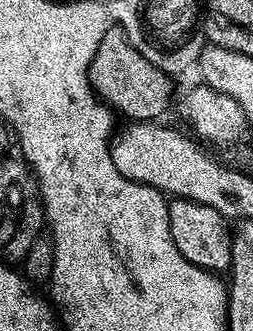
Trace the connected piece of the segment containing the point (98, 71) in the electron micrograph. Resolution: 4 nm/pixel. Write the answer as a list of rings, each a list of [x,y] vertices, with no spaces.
[[[117,25],[108,26],[104,30],[101,41],[95,44],[95,56],[91,62],[89,78],[95,94],[120,116],[128,115],[128,120],[131,121],[158,120],[159,114],[173,103],[172,76],[162,71],[156,63],[149,62],[128,41],[127,34]]]

